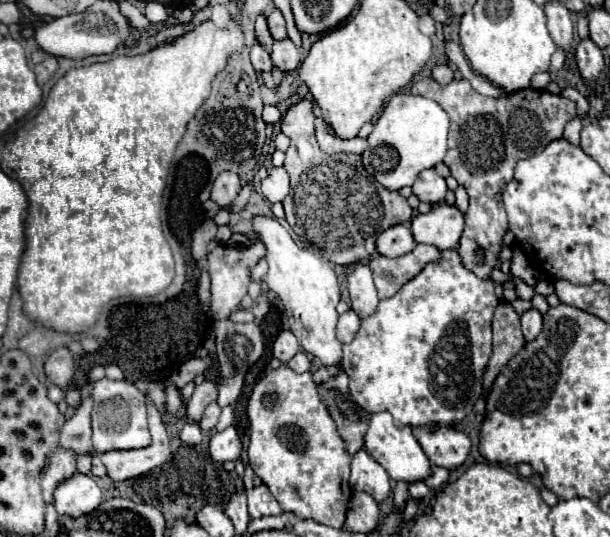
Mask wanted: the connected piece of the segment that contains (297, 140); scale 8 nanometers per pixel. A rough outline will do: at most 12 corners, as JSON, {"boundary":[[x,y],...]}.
{"boundary":[[312,101],[290,105],[286,221],[334,265],[412,219],[354,153],[326,155]]}

